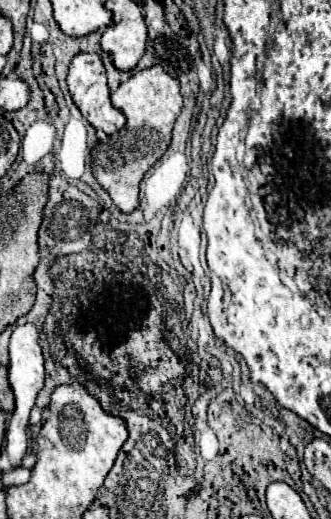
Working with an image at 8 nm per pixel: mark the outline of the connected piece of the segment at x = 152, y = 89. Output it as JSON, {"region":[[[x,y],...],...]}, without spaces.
{"region":[[[150,66],[130,76],[112,92],[112,104],[126,114],[126,128],[112,134],[108,142],[100,142],[92,150],[92,172],[100,186],[112,196],[122,212],[134,212],[140,204],[138,190],[144,174],[164,156],[172,140],[174,122],[182,110],[182,94],[178,78],[170,76],[162,66]]]}

